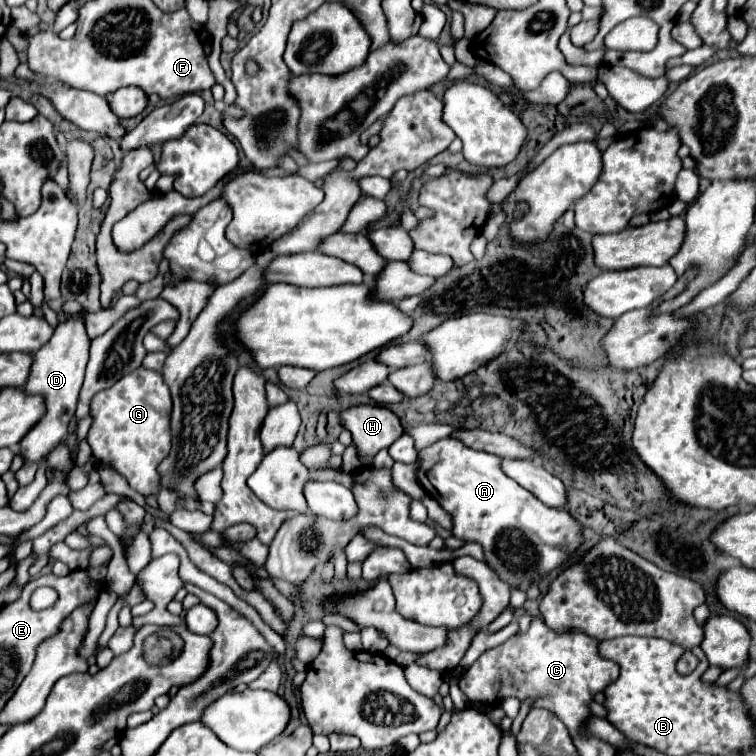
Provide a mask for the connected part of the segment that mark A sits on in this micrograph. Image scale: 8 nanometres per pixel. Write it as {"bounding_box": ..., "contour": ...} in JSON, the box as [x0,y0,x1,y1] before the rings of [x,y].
{"bounding_box":[418,438,584,590],"contour":[[[446,438],[424,448],[418,454],[418,460],[422,462],[418,470],[418,480],[422,488],[426,490],[426,494],[436,498],[436,502],[440,502],[440,506],[448,514],[452,514],[452,520],[454,520],[452,534],[460,540],[480,542],[484,548],[486,564],[496,564],[490,568],[498,574],[502,582],[510,586],[510,590],[512,588],[526,590],[532,582],[538,582],[538,574],[550,574],[554,568],[568,562],[582,546],[584,534],[582,534],[580,522],[568,510],[544,506],[538,498],[534,498],[534,494],[530,494],[518,482],[508,478],[502,472],[500,456],[478,452],[458,442],[456,438]]]}

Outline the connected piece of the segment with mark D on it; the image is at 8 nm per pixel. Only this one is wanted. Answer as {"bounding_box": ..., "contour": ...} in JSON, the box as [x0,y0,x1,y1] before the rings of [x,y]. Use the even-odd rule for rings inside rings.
{"bounding_box":[18,318,90,464],"contour":[[[68,318],[68,322],[58,324],[54,330],[54,336],[48,344],[44,344],[34,354],[34,364],[28,376],[28,382],[24,386],[26,394],[38,394],[46,402],[46,414],[30,428],[30,432],[20,440],[18,456],[24,458],[26,464],[36,464],[48,458],[48,454],[60,446],[64,436],[68,434],[68,424],[76,410],[76,398],[80,392],[80,386],[84,382],[84,368],[88,362],[88,346],[90,338],[84,330],[84,322],[80,318]]]}

